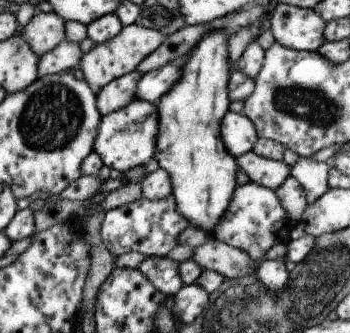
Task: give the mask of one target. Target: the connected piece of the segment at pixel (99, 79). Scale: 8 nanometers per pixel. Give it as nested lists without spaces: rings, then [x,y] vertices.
[[[137,23],[123,26],[122,30],[111,39],[94,44],[91,50],[82,55],[78,67],[82,71],[84,82],[97,95],[98,91],[102,90],[103,86],[106,86],[106,83],[123,74],[132,72],[139,62],[142,62],[148,54],[154,52],[160,46],[163,40],[164,36],[157,30],[138,25]]]

